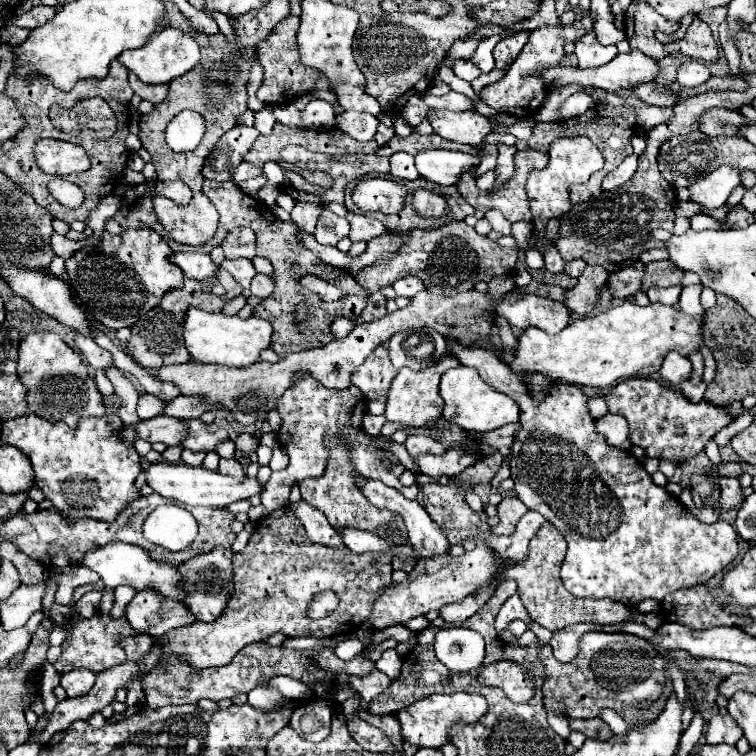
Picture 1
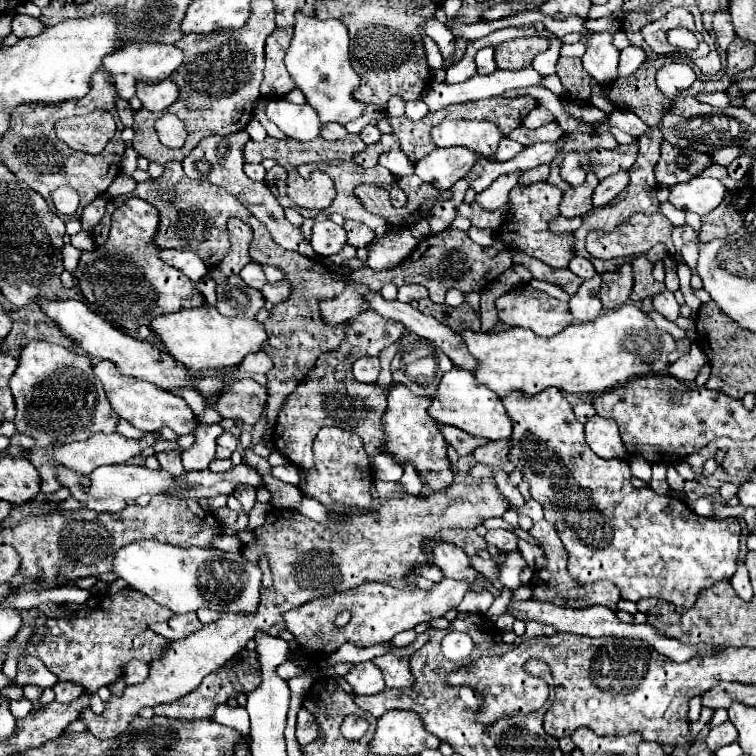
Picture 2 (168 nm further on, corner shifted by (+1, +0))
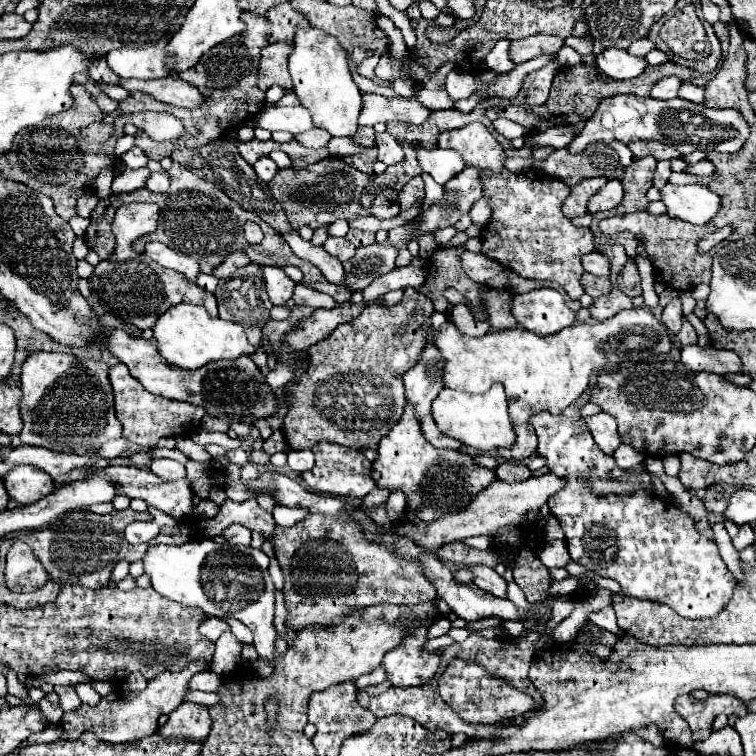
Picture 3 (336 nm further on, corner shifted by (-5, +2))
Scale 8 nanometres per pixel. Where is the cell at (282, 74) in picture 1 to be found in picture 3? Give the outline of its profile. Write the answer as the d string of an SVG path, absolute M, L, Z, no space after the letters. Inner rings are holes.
M279 41L279 43L269 43L261 51L261 63L259 63L259 81L257 85L267 91L273 85L279 85L283 89L293 89L293 81L287 71L287 57L291 53L289 41Z

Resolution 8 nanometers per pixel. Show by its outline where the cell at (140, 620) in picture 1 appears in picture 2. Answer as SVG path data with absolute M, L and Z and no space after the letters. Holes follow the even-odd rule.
M187 613L187 615L175 615L175 619L151 625L151 631L163 635L169 641L177 641L177 639L183 639L183 637L199 631L201 627L203 625L197 619L197 615L195 613Z

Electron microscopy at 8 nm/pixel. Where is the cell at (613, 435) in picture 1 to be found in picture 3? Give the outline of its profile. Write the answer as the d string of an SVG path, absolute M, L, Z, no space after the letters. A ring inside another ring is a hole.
M597 413L593 417L585 417L585 423L599 449L607 455L613 455L615 449L621 445L621 437L617 433L617 421L609 417L609 413Z

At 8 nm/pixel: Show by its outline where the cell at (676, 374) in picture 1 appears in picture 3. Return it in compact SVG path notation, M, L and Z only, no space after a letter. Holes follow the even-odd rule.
M687 345L681 349L681 363L693 373L739 373L741 359L733 351L721 351L715 347Z

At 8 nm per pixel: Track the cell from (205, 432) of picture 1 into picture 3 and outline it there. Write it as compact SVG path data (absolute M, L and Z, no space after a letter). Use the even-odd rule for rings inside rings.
M123 363L109 367L109 381L113 385L115 411L123 425L123 435L131 443L145 447L145 449L153 449L153 445L157 443L159 437L177 437L177 435L185 435L193 429L199 429L205 409L201 409L199 405L189 405L183 401L173 401L173 399L165 399L165 397L149 393L139 381L135 381L129 375L129 369Z

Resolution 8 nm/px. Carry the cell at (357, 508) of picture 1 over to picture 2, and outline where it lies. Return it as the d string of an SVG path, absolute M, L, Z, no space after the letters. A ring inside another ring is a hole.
M323 427L313 443L313 467L311 469L303 469L299 473L301 481L299 481L299 489L305 497L317 499L321 503L333 503L337 507L347 507L347 511L369 511L373 507L373 497L369 493L369 487L373 483L373 471L371 471L371 463L369 457L363 449L363 441L349 431L341 431L339 427Z

